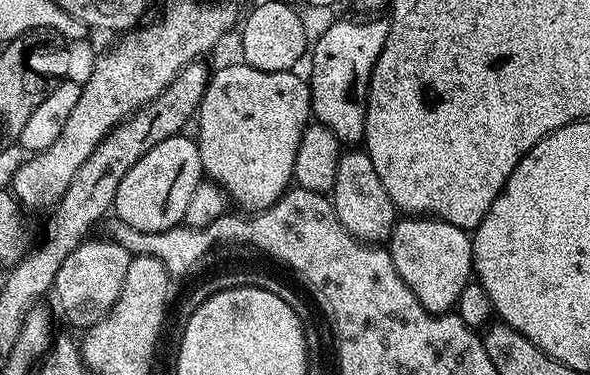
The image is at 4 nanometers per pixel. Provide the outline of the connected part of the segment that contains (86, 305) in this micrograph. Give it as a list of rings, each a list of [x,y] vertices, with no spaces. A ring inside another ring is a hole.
[[[87,237],[68,257],[54,278],[53,294],[58,294],[58,303],[66,319],[74,327],[89,329],[96,325],[116,305],[120,289],[124,289],[124,277],[128,273],[131,255],[124,245],[113,243],[109,237]]]

